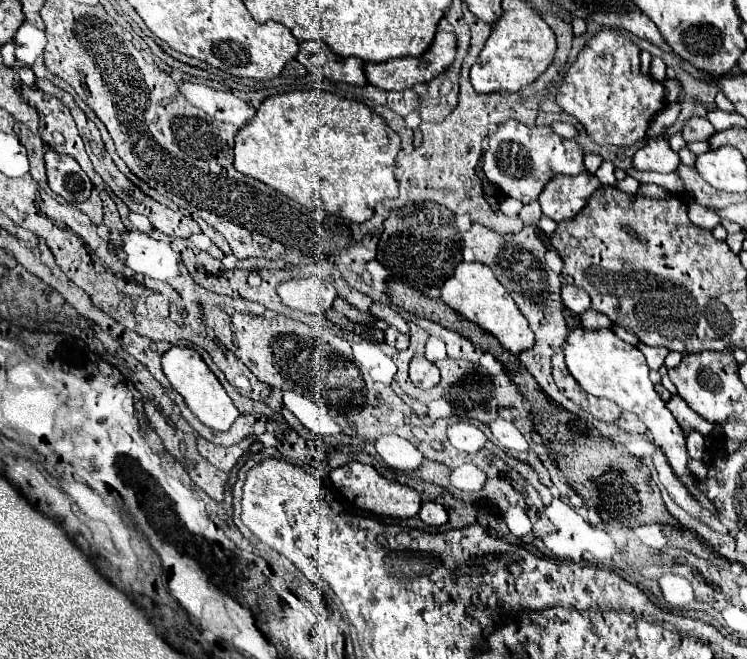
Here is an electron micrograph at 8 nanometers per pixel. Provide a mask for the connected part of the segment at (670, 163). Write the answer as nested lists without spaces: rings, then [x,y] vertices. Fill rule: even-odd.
[[[665,133],[649,137],[647,143],[633,155],[633,165],[639,171],[659,171],[659,173],[673,173],[679,167],[681,159],[671,149],[669,139]]]

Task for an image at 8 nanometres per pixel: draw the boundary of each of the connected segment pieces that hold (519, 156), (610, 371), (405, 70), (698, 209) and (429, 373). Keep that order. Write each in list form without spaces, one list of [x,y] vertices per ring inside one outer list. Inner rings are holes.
[[[513,119],[489,135],[489,147],[483,155],[483,171],[487,179],[505,195],[519,199],[521,203],[535,201],[555,175],[578,175],[585,171],[583,166],[584,152],[575,139],[563,139],[547,125],[527,127]]]
[[[577,327],[567,335],[563,353],[565,353],[565,365],[567,365],[569,373],[587,393],[591,393],[595,397],[611,399],[619,405],[619,409],[633,411],[639,415],[639,419],[651,431],[655,443],[663,449],[673,473],[683,481],[689,479],[691,483],[687,483],[687,485],[693,487],[695,477],[687,469],[689,457],[687,457],[687,447],[685,447],[685,443],[687,443],[685,435],[683,435],[679,423],[675,421],[675,417],[671,415],[671,411],[667,409],[665,401],[655,393],[643,353],[637,347],[621,341],[611,329],[591,331],[585,327]]]
[[[437,31],[435,39],[431,43],[431,47],[421,55],[421,57],[401,57],[401,59],[391,59],[391,61],[383,61],[383,63],[365,63],[365,77],[371,85],[385,89],[385,91],[401,91],[401,89],[409,89],[415,83],[427,83],[429,79],[435,79],[439,73],[443,73],[451,61],[455,59],[455,35],[453,33],[445,33],[445,31]]]
[[[689,201],[687,205],[689,205],[689,207],[687,207],[687,209],[689,209],[689,219],[691,219],[695,225],[713,229],[713,227],[719,223],[719,215],[717,215],[715,211],[711,211],[711,209],[707,209],[707,207],[701,207],[701,205],[695,203],[695,201]]]
[[[413,357],[409,367],[409,377],[415,387],[431,389],[439,383],[439,369],[433,363],[429,363],[425,357]]]

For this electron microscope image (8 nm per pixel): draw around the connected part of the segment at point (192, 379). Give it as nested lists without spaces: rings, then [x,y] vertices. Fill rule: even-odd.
[[[173,345],[167,353],[163,353],[161,363],[163,363],[163,371],[167,379],[171,381],[173,389],[183,395],[187,407],[199,417],[199,421],[203,421],[213,431],[227,431],[235,423],[235,419],[239,417],[237,407],[233,405],[223,385],[219,383],[219,379],[211,373],[207,363],[201,359],[201,355],[195,349]]]

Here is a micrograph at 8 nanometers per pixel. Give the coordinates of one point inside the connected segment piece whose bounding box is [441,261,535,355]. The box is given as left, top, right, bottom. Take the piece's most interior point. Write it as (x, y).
(473, 291)

